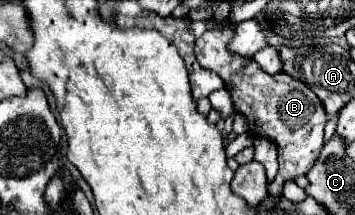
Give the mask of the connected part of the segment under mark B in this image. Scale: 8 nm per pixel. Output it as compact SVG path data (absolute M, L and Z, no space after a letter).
M231 28L207 30L195 40L195 56L203 68L223 78L225 88L233 98L235 112L243 114L247 120L247 134L253 138L269 138L277 146L279 172L269 184L269 196L279 198L285 182L291 182L297 176L307 176L309 166L317 162L317 154L321 154L323 146L323 128L329 118L321 106L321 100L303 82L283 72L275 76L265 74L253 58L229 52L227 46L231 44L233 36L235 32Z

